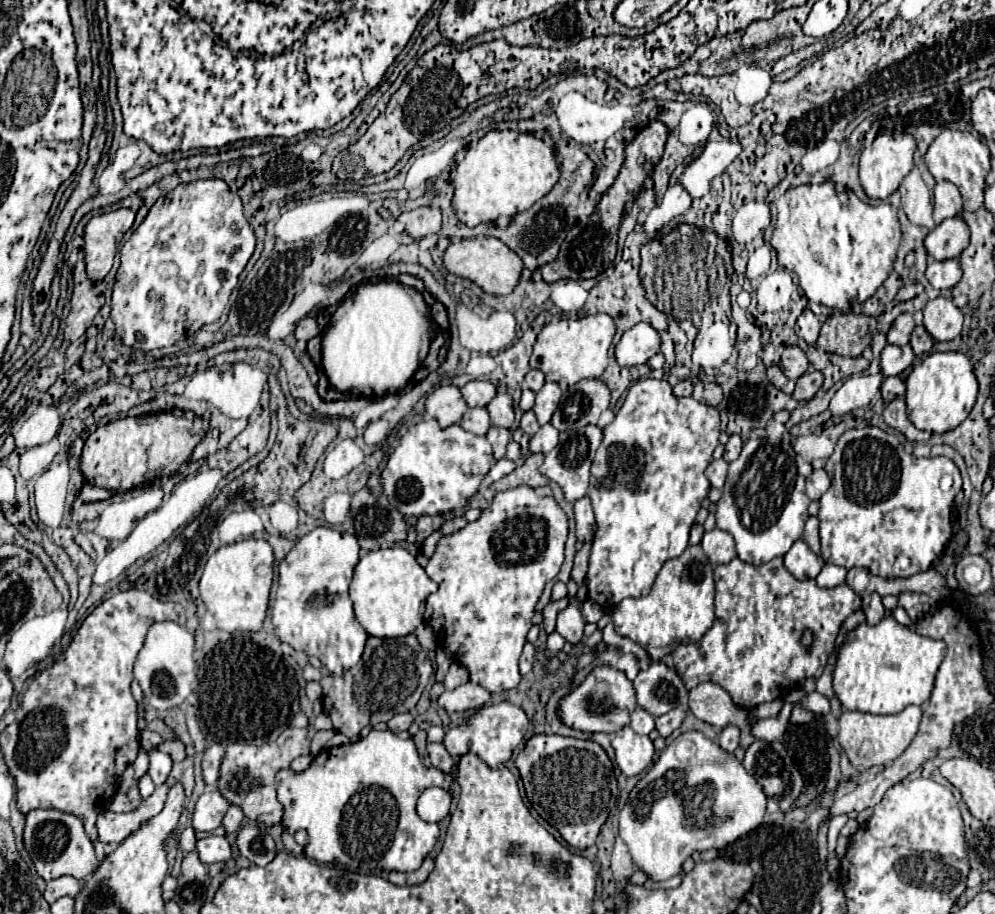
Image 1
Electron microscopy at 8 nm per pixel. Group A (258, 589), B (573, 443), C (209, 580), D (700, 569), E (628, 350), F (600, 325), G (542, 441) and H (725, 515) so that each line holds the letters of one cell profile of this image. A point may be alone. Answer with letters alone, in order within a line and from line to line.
A C
B
D
E
F
G
H

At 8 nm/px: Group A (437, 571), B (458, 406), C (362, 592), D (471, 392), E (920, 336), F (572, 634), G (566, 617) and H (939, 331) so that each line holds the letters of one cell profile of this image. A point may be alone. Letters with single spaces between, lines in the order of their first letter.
A
B
C
D
E
F G
H

